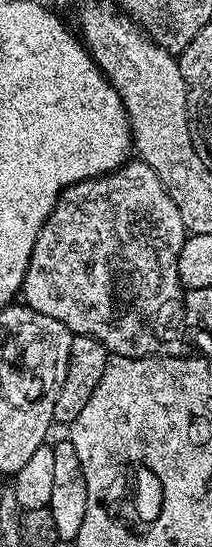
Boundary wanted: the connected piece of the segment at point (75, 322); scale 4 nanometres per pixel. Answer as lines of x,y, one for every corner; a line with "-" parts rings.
129,159
115,169
113,173
104,173
101,177
91,177
79,181
60,192
56,206
50,211
42,231
38,231
38,239
34,243
34,251
30,255
28,270
24,276
22,290
23,304
30,306
42,315
50,315
50,319
58,319
74,335
98,339
109,354
117,357
150,357
161,352
160,349
176,333
176,324
184,321
185,288
178,279
178,255
182,251
182,243
186,230
182,223
182,215
178,215
178,207
170,199
160,176
146,162
139,159

